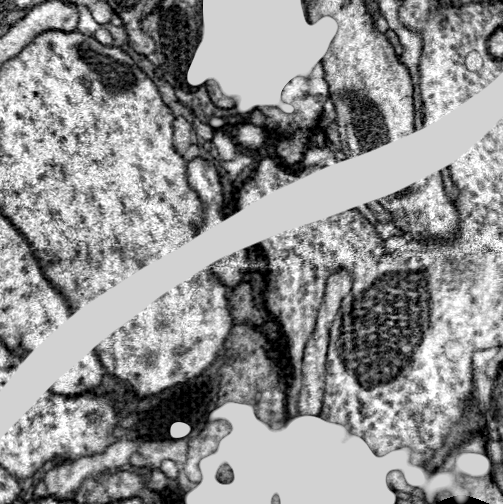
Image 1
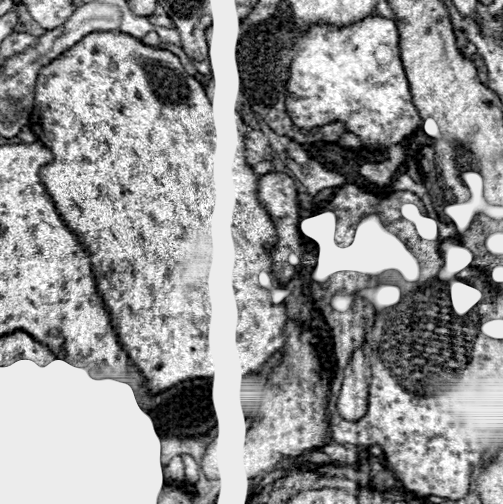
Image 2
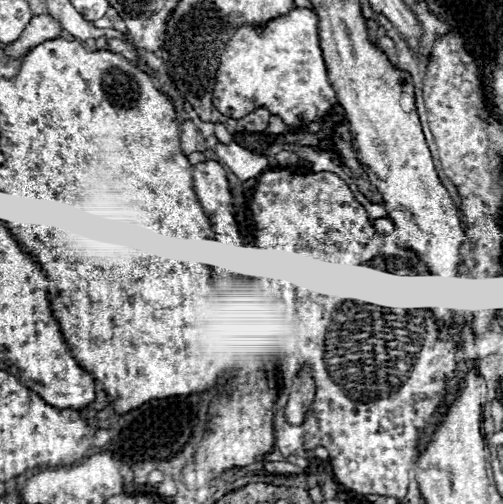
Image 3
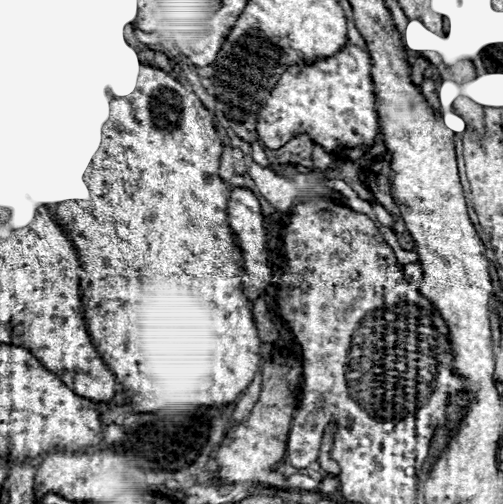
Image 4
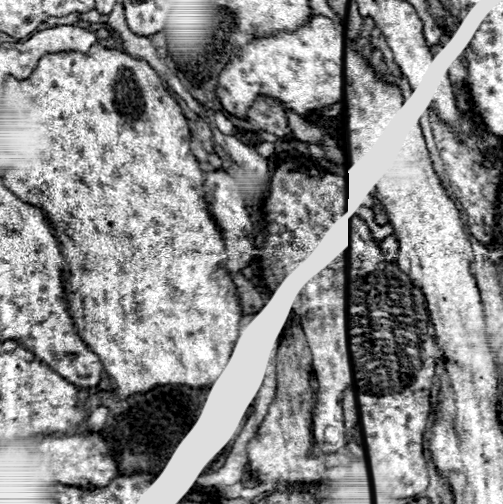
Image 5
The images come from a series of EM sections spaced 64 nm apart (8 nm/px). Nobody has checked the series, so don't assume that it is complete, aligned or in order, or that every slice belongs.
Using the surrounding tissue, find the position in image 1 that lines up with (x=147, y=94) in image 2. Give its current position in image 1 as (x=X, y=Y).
(x=98, y=93)

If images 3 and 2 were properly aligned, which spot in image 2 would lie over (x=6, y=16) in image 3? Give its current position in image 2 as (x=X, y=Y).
(x=53, y=5)

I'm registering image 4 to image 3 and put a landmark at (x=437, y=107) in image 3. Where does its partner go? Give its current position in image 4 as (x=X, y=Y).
(x=476, y=153)

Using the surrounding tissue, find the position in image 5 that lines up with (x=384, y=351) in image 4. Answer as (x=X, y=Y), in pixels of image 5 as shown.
(x=367, y=323)

